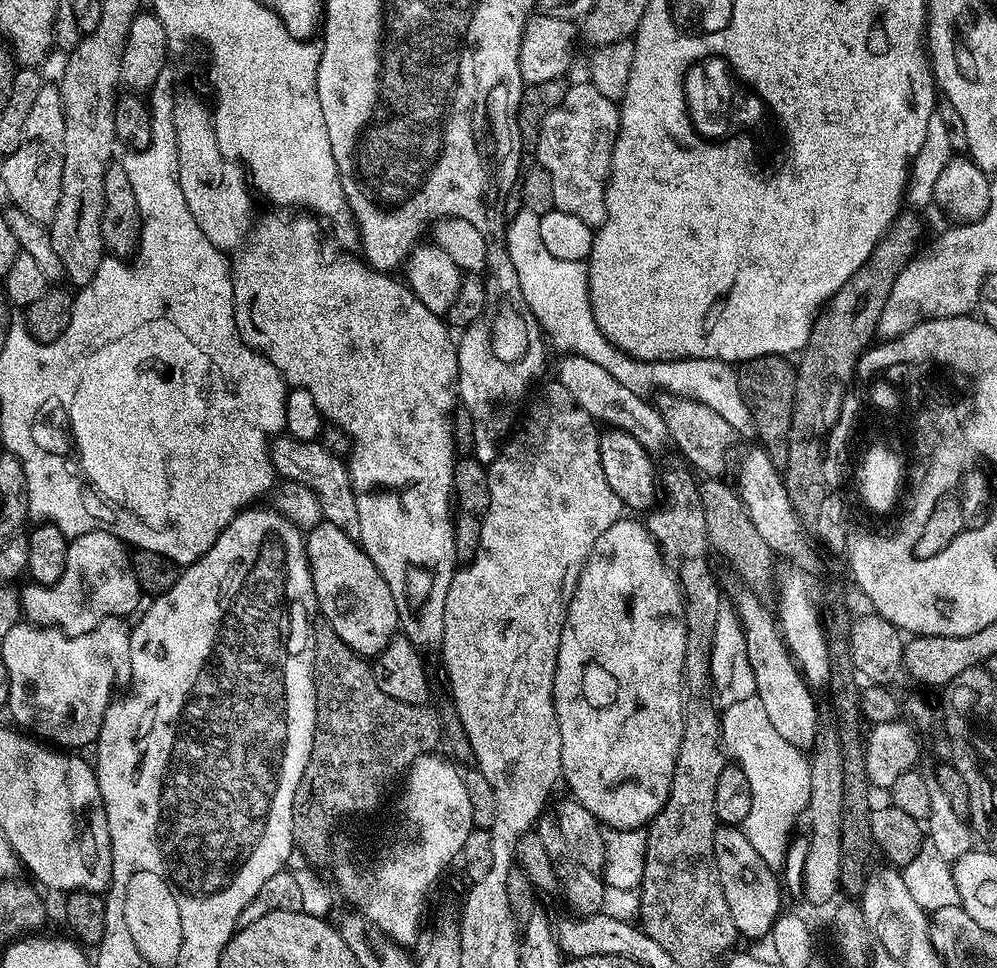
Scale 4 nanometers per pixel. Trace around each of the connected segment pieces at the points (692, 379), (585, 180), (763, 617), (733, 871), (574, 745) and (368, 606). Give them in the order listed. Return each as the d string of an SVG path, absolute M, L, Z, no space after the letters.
M521 207L518 212L510 216L506 227L503 229L503 247L507 248L510 254L510 262L514 262L514 270L518 270L518 286L534 314L534 318L540 324L540 330L544 333L547 343L552 344L564 354L575 354L582 358L590 358L590 362L598 362L602 370L610 370L622 386L630 386L630 390L643 393L644 388L651 390L671 390L677 394L690 394L692 399L702 402L703 405L710 406L712 410L726 422L735 433L748 432L751 427L748 407L744 404L740 392L740 378L729 367L730 364L716 359L678 359L660 360L657 364L648 364L645 360L636 360L633 356L627 356L621 348L615 348L602 334L598 322L594 322L592 304L588 300L588 265L585 261L563 261L554 258L547 252L539 237L540 216L533 211Z
M591 82L572 84L566 98L546 114L538 134L534 160L546 169L553 182L553 206L574 214L593 230L608 218L606 190L612 174L612 155L616 135L620 133L620 109L613 101L602 98Z
M743 590L736 596L734 615L740 621L746 642L746 658L750 660L750 670L754 672L755 699L762 702L774 730L782 734L795 748L808 750L818 739L816 733L816 700L813 689L807 681L791 653L784 644L783 634L777 624L773 609L759 600L757 593Z
M720 826L714 838L714 858L720 867L722 890L726 894L726 902L730 906L730 918L734 918L734 926L741 937L749 936L756 940L759 936L767 937L772 931L776 917L781 915L780 884L777 873L766 866L750 846L746 834L736 826Z
M621 518L594 542L590 554L584 563L582 574L576 583L574 598L568 607L562 638L558 646L558 658L554 670L554 706L562 734L562 762L560 771L563 783L568 783L571 795L590 814L594 814L601 825L609 828L639 828L651 824L652 819L660 813L668 801L670 786L674 778L674 766L678 758L678 746L682 742L684 729L684 659L686 658L686 626L680 587L672 577L672 571L666 566L664 555L660 552L656 539L648 533L647 527L636 520Z
M321 522L307 529L304 549L308 569L312 575L314 604L320 607L319 615L334 626L334 634L350 646L361 658L375 658L397 635L400 627L398 606L394 606L394 594L386 586L386 578L378 574L378 566L370 562L363 548L351 540L338 526Z

